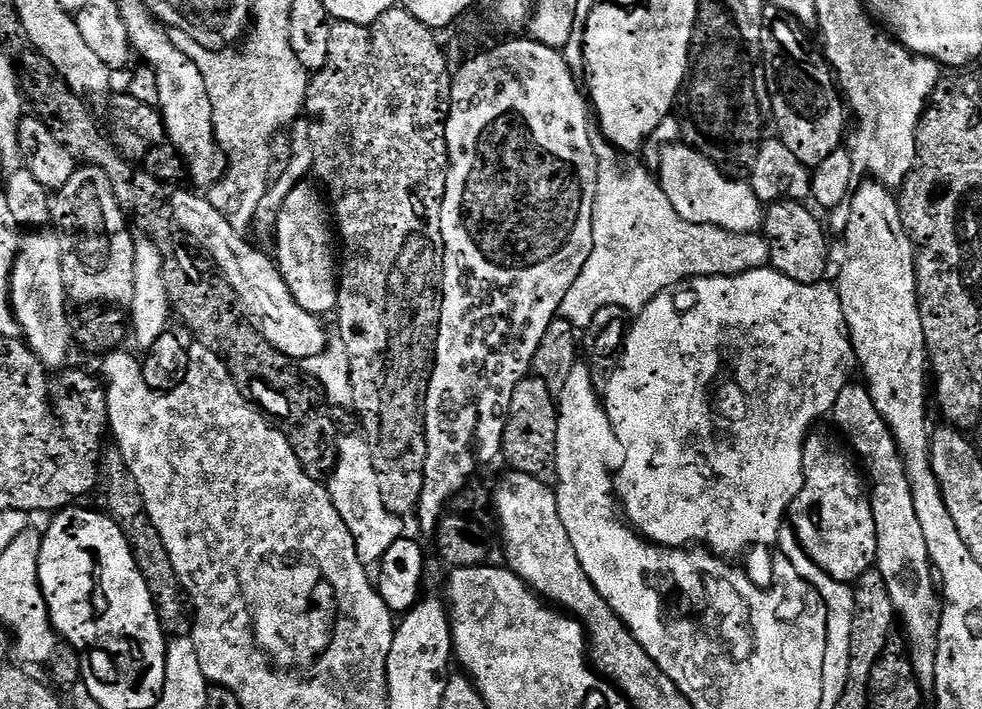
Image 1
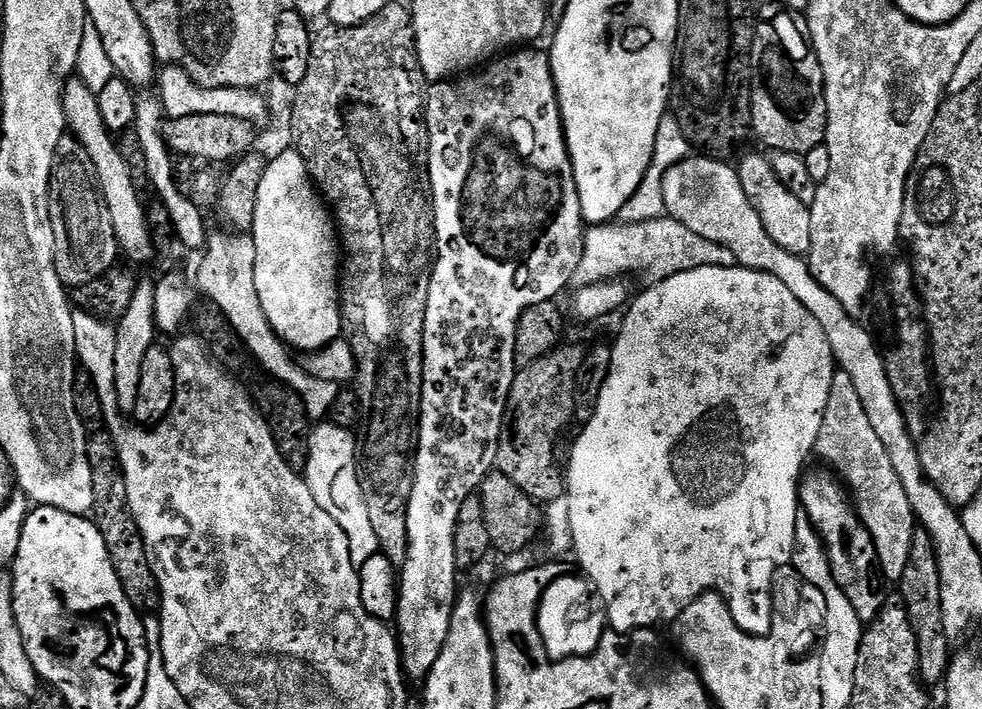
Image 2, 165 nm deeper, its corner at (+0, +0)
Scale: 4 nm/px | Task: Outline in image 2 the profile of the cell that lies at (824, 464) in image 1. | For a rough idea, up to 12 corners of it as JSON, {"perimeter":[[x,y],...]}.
{"perimeter":[[805,471],[798,504],[861,622],[884,605],[874,538],[831,471]]}

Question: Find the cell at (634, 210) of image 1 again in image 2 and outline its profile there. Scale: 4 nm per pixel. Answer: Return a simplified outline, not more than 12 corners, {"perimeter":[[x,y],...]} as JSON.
{"perimeter":[[671,218],[589,227],[575,287],[736,255]]}

